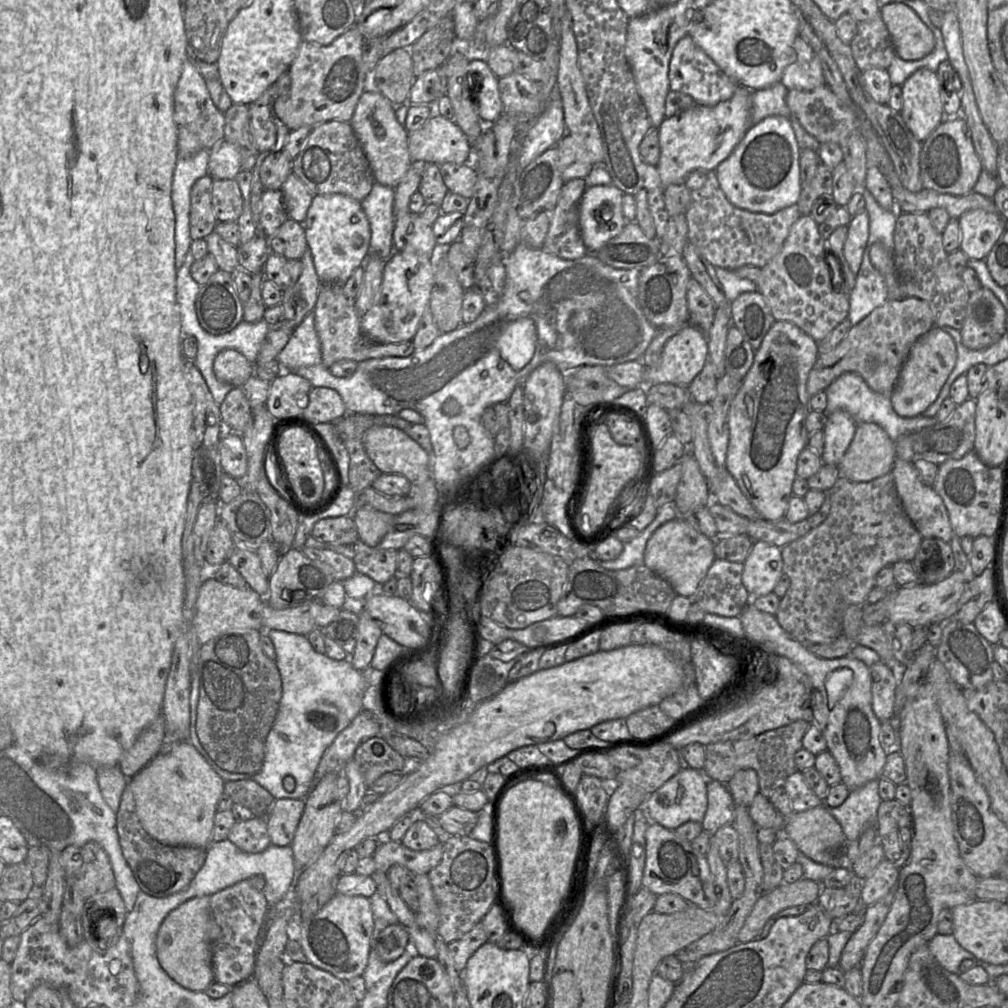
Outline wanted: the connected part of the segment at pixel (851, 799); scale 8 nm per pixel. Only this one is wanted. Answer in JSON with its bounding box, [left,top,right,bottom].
[828,779,882,842]

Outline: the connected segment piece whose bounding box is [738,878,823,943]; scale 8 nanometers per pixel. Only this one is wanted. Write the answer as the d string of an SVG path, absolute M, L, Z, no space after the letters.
M807 878L786 884L764 893L754 905L738 934L739 943L758 939L766 923L785 909L815 904L822 891L821 883Z

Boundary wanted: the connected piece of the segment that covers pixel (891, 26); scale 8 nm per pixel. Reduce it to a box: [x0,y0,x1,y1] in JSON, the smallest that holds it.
[879,2,935,61]

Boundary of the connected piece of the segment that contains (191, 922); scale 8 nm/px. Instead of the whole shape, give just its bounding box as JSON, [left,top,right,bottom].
[156,896,219,991]

